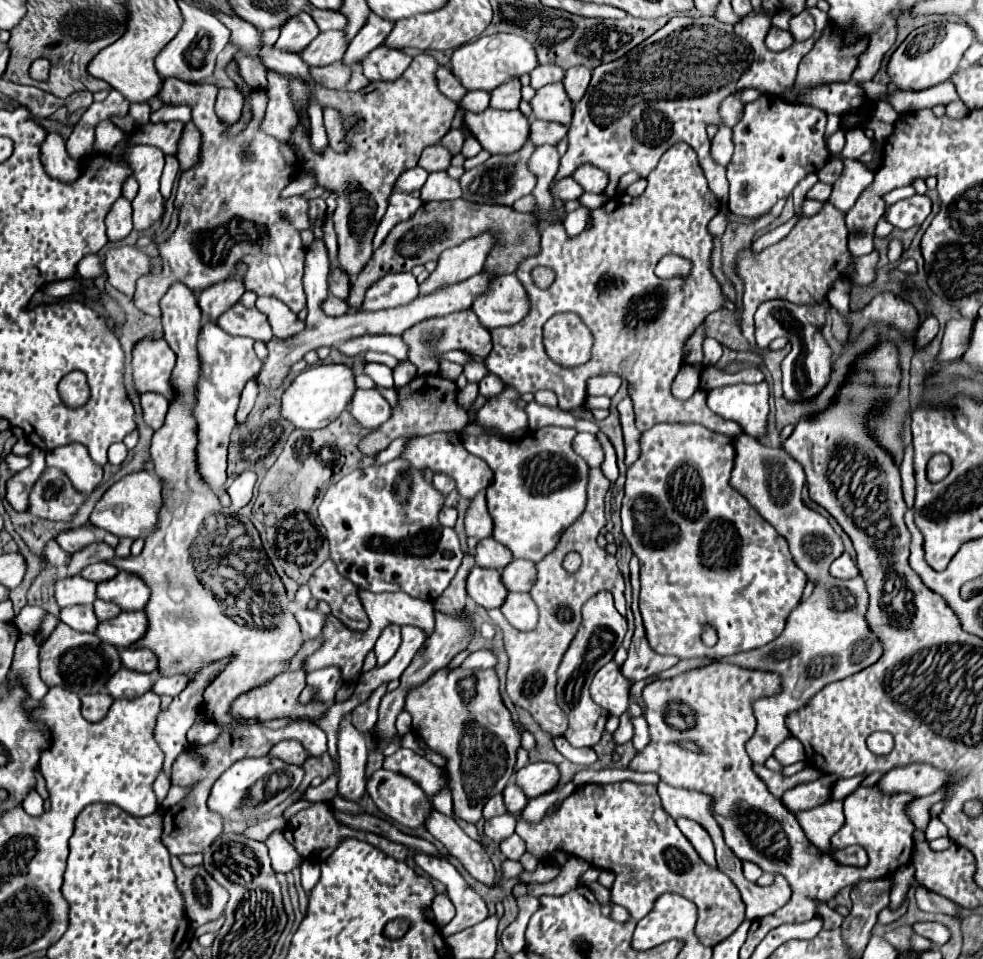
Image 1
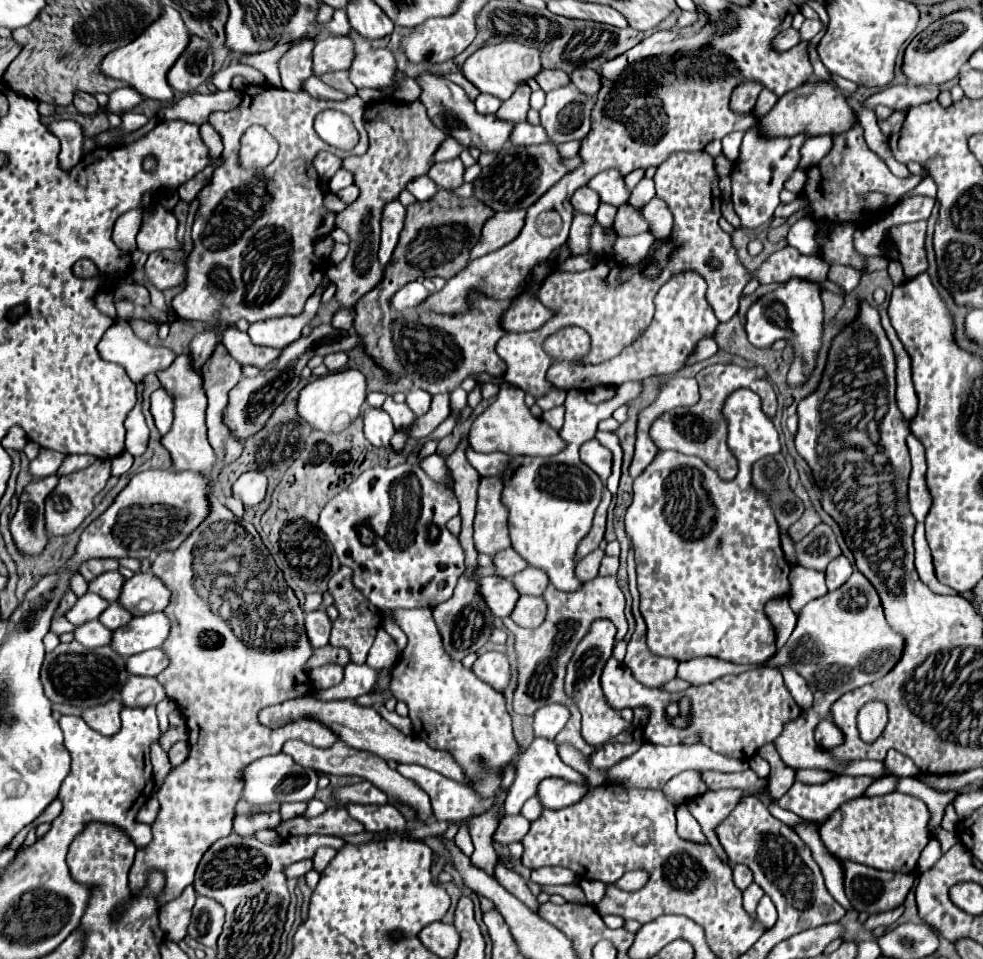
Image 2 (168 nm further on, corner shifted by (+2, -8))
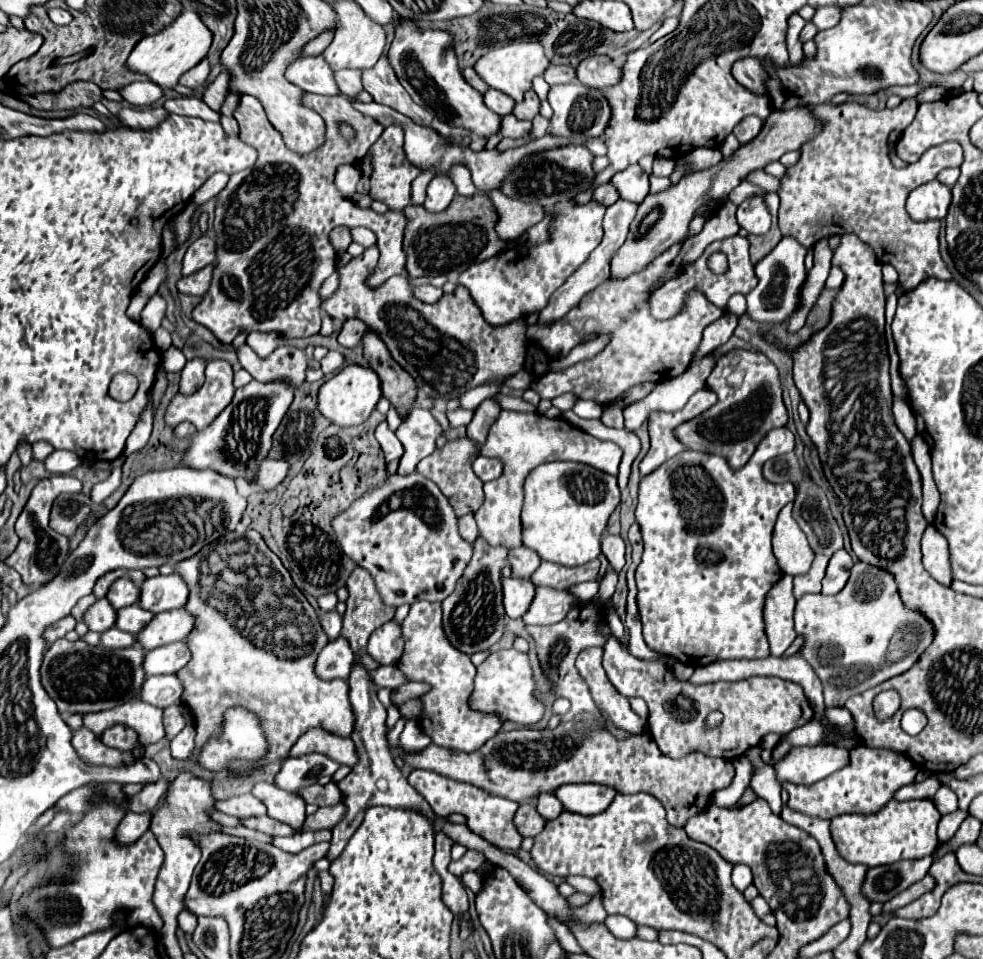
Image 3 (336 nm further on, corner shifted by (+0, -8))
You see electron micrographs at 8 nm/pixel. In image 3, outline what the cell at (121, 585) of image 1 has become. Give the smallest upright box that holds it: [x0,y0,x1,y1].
[140,574,188,614]

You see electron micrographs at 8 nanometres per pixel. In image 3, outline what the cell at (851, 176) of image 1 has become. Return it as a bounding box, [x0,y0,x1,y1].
[937,168,960,187]

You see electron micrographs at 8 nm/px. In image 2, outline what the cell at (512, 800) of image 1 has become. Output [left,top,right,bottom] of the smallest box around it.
[522,796,544,820]

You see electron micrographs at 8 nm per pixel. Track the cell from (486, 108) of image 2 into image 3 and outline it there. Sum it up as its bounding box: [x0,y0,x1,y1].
[484,88,514,116]

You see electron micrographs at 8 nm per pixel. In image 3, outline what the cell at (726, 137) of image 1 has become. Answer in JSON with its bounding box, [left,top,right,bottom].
[734,116,762,144]

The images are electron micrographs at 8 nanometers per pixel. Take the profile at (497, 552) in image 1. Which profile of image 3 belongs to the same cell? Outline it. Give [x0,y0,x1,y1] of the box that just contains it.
[508,546,540,578]

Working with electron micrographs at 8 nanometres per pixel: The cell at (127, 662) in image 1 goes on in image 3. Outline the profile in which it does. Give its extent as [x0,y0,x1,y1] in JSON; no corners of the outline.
[142,642,190,676]

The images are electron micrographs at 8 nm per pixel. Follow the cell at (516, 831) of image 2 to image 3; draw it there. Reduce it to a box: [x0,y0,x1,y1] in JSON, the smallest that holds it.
[514,802,546,838]

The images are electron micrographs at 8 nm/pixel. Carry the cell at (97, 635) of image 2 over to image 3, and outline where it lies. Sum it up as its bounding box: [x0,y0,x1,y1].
[100,628,134,648]

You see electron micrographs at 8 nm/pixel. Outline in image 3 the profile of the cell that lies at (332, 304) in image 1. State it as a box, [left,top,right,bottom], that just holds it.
[338,318,368,348]

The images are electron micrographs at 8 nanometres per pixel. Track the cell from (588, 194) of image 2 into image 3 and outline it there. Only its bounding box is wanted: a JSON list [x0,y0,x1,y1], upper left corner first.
[592,182,618,206]

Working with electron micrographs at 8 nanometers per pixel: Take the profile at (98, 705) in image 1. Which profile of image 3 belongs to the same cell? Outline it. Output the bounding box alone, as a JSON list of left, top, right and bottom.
[102,724,138,750]

